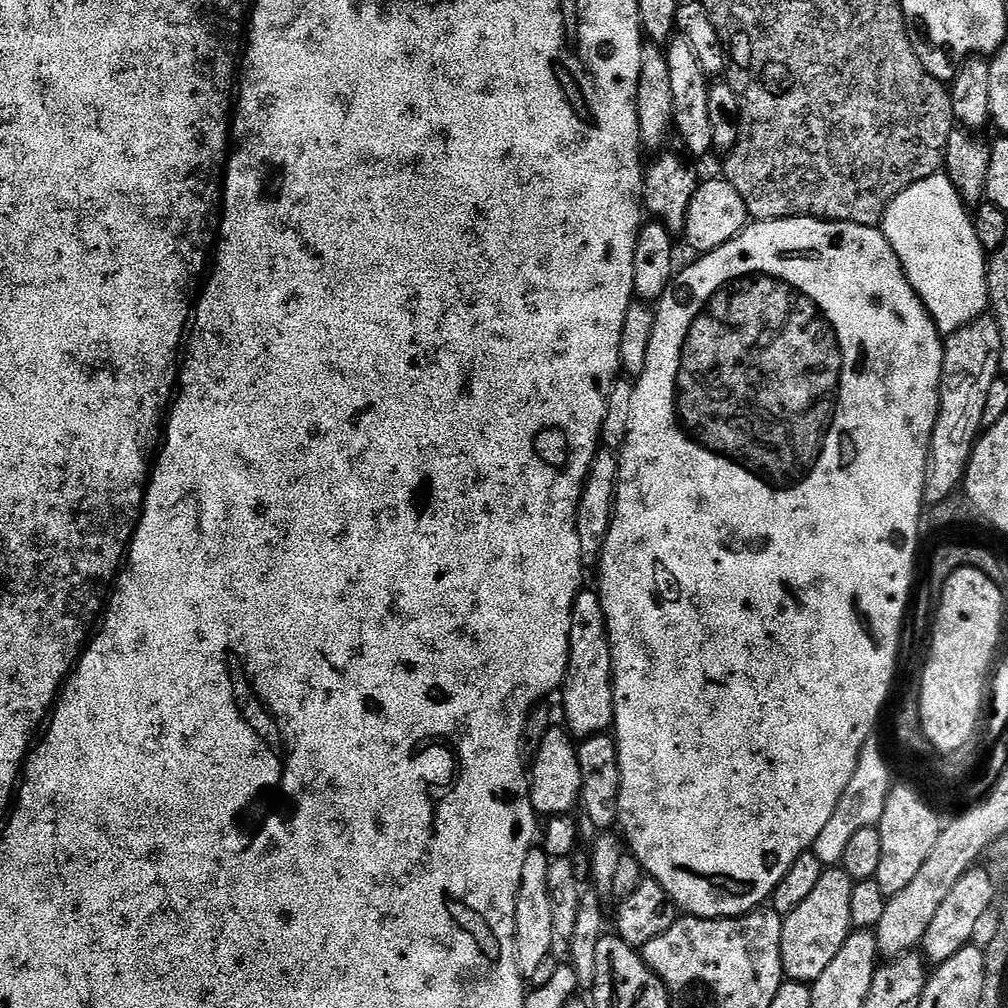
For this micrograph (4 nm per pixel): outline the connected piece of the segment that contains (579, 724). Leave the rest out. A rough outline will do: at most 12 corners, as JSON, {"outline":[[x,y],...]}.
{"outline":[[577,598],[562,685],[576,738],[614,718],[612,651],[599,599]]}

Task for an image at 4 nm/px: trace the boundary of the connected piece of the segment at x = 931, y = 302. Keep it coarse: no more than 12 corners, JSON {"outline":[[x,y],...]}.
{"outline":[[937,174],[882,231],[937,333],[989,307],[973,217]]}

